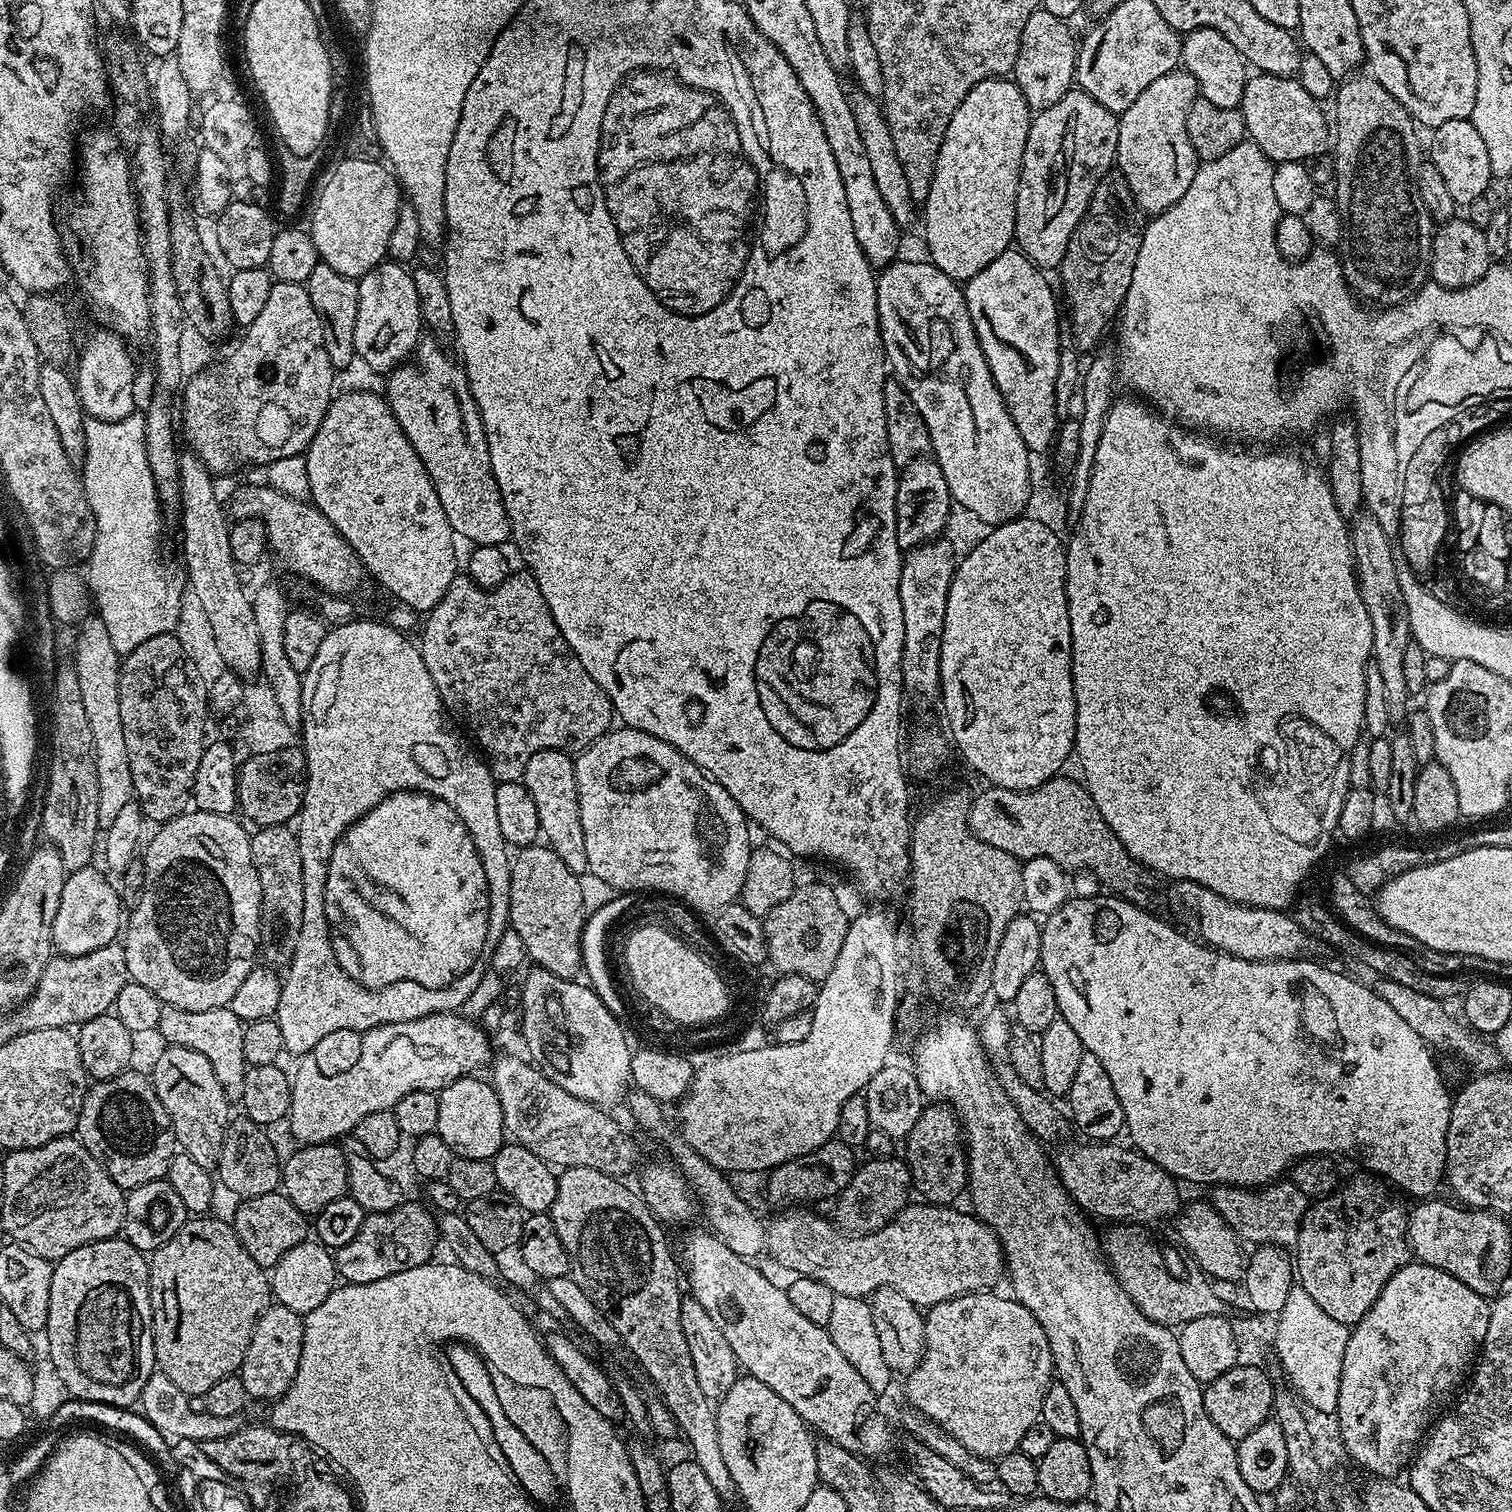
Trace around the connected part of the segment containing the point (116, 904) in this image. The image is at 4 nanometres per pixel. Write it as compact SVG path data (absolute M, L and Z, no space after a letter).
M96 866L68 872L62 886L62 902L58 902L58 914L54 914L53 949L61 956L90 954L90 950L113 943L121 932L122 905L117 885L113 881L111 884Z

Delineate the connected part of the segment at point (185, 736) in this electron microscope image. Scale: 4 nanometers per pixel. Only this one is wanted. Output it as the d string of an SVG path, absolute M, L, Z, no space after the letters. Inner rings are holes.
M172 632L146 638L142 646L127 653L120 661L118 678L119 713L122 720L122 733L126 740L126 753L133 774L134 799L149 821L173 820L189 807L192 799L194 778L198 774L198 762L206 747L204 727L210 721L208 707L209 681L199 664L182 648Z

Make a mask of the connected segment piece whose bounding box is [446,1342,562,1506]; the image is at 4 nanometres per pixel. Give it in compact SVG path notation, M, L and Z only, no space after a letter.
M459 1342L449 1343L446 1355L454 1374L458 1374L458 1382L462 1382L466 1394L470 1394L470 1398L474 1398L474 1402L478 1402L478 1406L482 1406L482 1414L486 1414L486 1418L492 1424L494 1438L506 1458L508 1469L522 1486L525 1495L541 1506L552 1504L556 1499L559 1501L562 1496L562 1488L550 1462L546 1462L546 1458L542 1458L542 1454L538 1454L538 1450L534 1450L534 1442L530 1442L526 1438L526 1434L522 1434L522 1430L518 1430L518 1426L514 1426L514 1422L510 1422L510 1418L506 1418L506 1410L502 1410L502 1402L498 1402L498 1390L494 1390L494 1378L490 1374L488 1363L480 1357L480 1353L475 1348Z

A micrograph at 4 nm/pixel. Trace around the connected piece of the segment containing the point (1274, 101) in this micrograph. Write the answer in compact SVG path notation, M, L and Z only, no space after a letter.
M1252 74L1247 77L1245 90L1239 105L1244 119L1244 130L1247 139L1257 144L1269 160L1280 163L1294 163L1296 161L1311 162L1315 156L1324 152L1324 147L1330 144L1330 120L1324 117L1321 101L1314 99L1306 90L1302 90L1299 79L1290 76L1266 76Z

